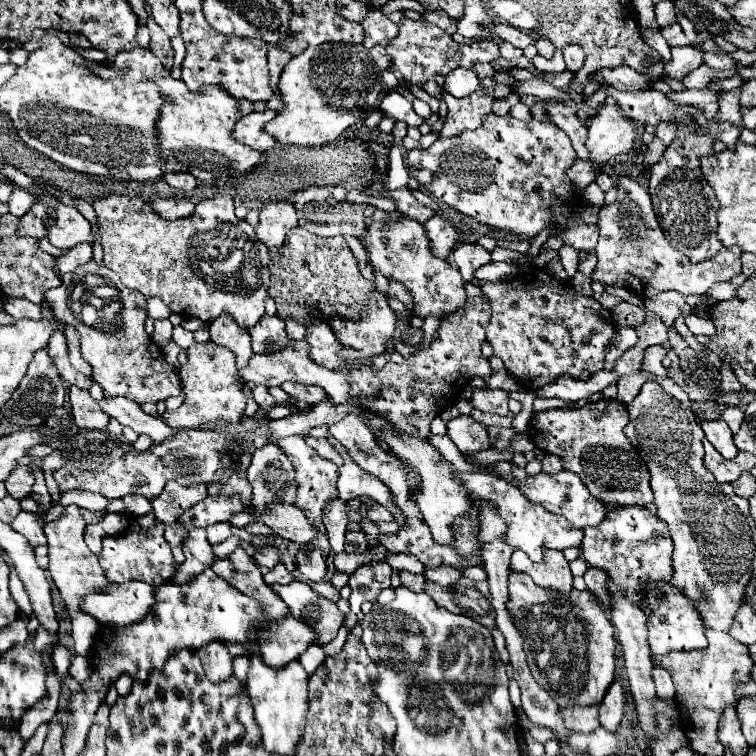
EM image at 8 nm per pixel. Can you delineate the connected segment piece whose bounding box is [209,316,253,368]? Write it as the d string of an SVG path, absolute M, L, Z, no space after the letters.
M219 316L217 320L211 322L209 332L211 332L213 344L223 346L235 354L239 368L245 368L249 364L253 350L251 350L251 340L249 340L247 328L233 324L233 320L229 320L229 316Z

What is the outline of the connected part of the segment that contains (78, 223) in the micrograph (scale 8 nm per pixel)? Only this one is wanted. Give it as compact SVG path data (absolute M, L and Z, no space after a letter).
M57 204L55 222L47 228L45 236L61 250L69 250L81 242L93 242L89 220L85 220L77 208L65 204Z

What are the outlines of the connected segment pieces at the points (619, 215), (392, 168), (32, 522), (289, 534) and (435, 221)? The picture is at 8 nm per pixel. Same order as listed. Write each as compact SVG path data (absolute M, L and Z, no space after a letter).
M619 176L617 188L617 200L613 204L601 206L599 210L601 236L595 248L597 266L591 276L593 280L599 280L603 286L631 290L641 298L653 298L665 290L675 290L683 296L703 294L709 292L717 282L731 280L733 276L741 274L741 248L721 248L715 258L693 264L685 254L671 248L663 236L647 190L629 176Z
M393 144L389 153L388 182L384 185L382 193L408 186L409 174L404 167L402 146Z
M21 510L17 514L17 518L11 522L11 528L17 530L19 534L23 534L29 540L31 546L39 546L39 544L45 544L47 542L45 534L43 534L43 528L39 524L39 518L33 512Z
M275 504L269 512L261 512L261 516L255 516L255 520L271 526L277 536L287 538L291 542L297 542L301 546L305 546L307 542L311 542L319 534L317 526L311 524L291 504Z
M439 214L429 218L423 226L425 226L427 236L431 240L433 254L439 258L445 258L449 254L449 248L455 248L455 244L459 242L459 236L461 236L459 230Z

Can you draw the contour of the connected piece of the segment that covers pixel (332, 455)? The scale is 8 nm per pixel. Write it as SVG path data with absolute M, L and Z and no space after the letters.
M307 436L305 438L305 442L321 456L321 458L325 458L325 460L331 460L331 462L335 462L337 466L341 466L343 464L343 456L329 444L329 440L327 438L321 438L321 440L315 440L315 438L311 438L311 436Z

